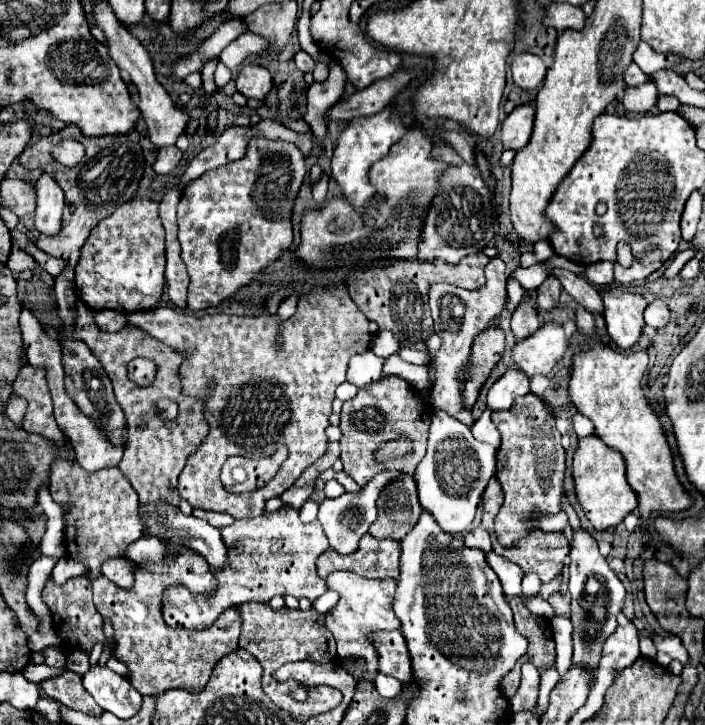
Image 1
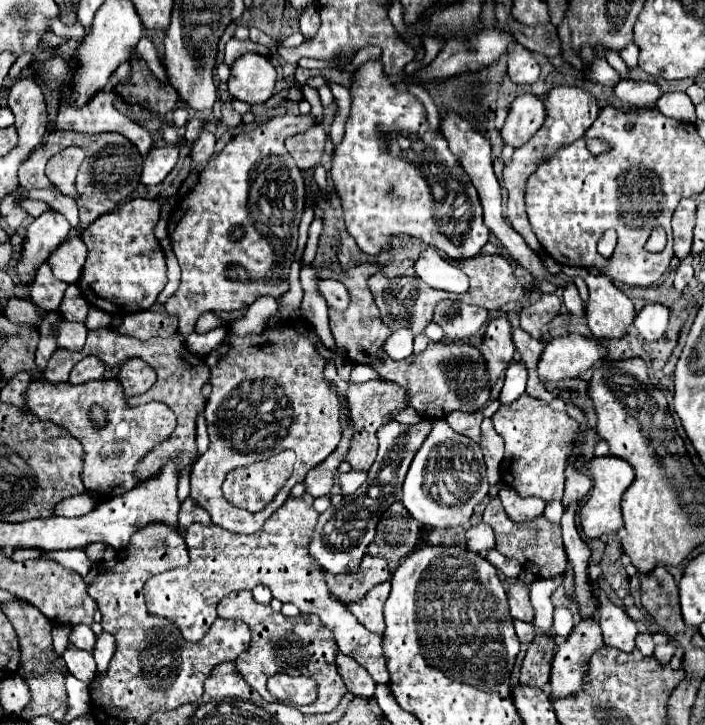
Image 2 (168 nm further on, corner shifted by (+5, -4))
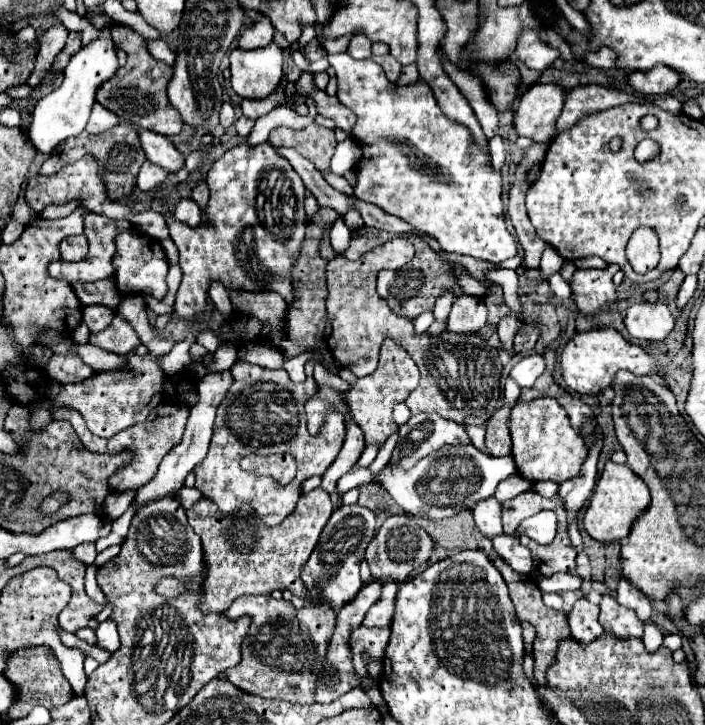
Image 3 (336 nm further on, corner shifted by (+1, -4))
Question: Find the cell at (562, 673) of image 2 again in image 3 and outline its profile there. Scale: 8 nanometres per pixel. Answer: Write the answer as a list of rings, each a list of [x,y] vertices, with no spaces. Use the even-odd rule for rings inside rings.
[[[579,599],[567,615],[571,637],[575,641],[581,641],[581,645],[587,645],[597,637],[601,637],[603,629],[601,629],[601,623],[597,621],[597,615],[599,615],[597,605],[589,603],[587,599]]]

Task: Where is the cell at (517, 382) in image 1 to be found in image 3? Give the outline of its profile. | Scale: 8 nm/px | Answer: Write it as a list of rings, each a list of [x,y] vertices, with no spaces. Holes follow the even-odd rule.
[[[527,355],[517,361],[517,365],[511,369],[511,379],[521,387],[533,387],[535,379],[545,371],[545,361],[541,355]]]

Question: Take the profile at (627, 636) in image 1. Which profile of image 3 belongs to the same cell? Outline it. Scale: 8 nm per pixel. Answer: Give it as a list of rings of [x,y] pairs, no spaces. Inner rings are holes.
[[[603,595],[599,607],[599,621],[605,631],[611,631],[617,639],[623,641],[629,637],[643,637],[643,621],[637,619],[635,611],[619,605],[611,595]]]

